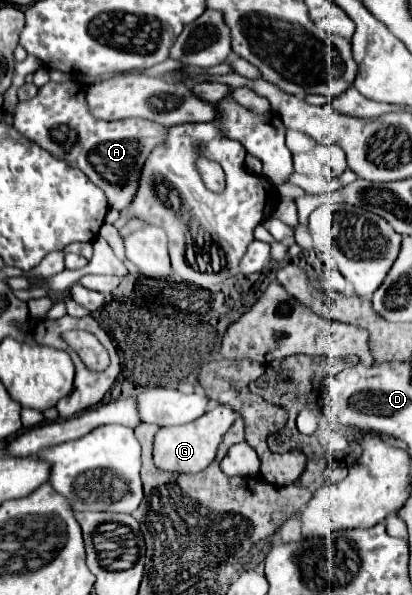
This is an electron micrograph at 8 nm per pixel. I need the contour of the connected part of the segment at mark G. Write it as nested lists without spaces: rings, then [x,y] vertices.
[[[216,405],[212,411],[206,411],[192,423],[178,427],[160,427],[154,439],[154,465],[160,471],[172,473],[198,473],[206,469],[216,457],[216,449],[224,437],[224,433],[234,423],[236,413],[228,405]]]

